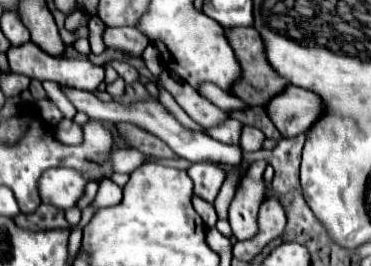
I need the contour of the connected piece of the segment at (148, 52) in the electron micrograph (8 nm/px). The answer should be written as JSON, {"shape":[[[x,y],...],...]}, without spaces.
{"shape":[[[148,45],[148,47],[144,49],[144,53],[142,53],[142,59],[144,59],[148,71],[154,75],[154,79],[156,79],[156,83],[158,83],[160,73],[164,71],[164,67],[162,67],[162,63],[160,63],[160,59],[158,59],[158,51],[156,51],[156,47],[154,47],[154,45]]]}

